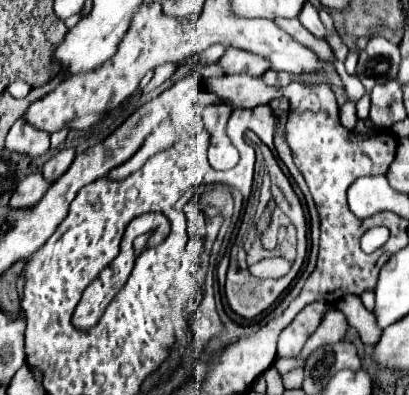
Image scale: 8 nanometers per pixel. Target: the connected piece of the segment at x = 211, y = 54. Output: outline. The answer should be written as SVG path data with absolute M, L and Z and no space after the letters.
M215 45L215 47L209 47L207 51L203 51L201 59L207 61L207 63L215 63L215 61L219 61L219 59L223 57L223 51L225 51L225 49L227 49L227 45Z

